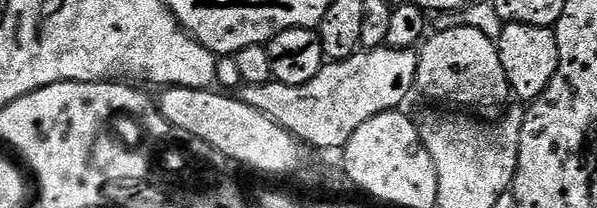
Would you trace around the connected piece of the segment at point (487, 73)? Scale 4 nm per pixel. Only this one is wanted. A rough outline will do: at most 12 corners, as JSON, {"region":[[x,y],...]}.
{"region":[[451,26],[418,51],[415,90],[463,112],[512,101],[499,47]]}

